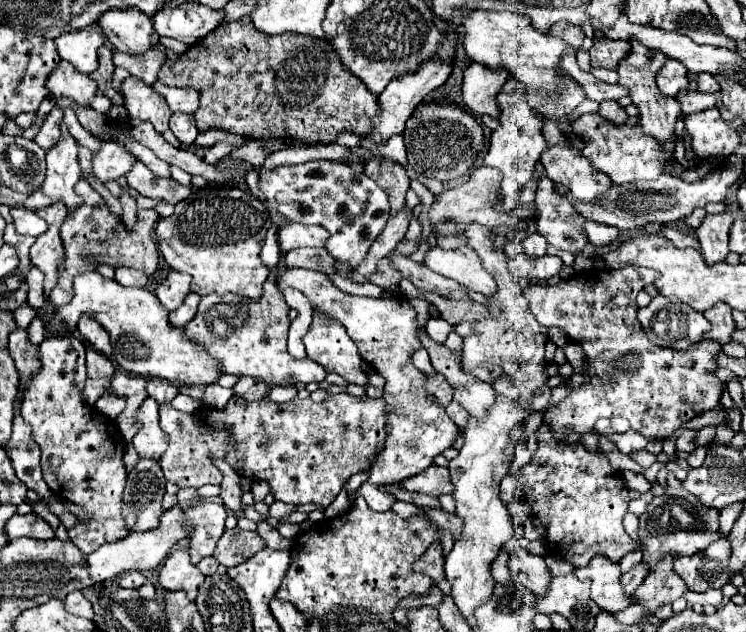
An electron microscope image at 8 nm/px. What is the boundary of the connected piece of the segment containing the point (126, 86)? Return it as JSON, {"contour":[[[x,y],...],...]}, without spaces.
{"contour":[[[128,77],[120,85],[120,93],[124,95],[124,107],[130,119],[150,121],[154,129],[158,129],[158,133],[164,133],[168,129],[168,119],[172,113],[164,97],[158,95],[144,81],[136,77]]]}

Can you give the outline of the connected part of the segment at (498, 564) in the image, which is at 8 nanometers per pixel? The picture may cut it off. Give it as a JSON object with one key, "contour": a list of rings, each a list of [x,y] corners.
{"contour":[[[500,551],[500,555],[492,561],[490,571],[492,571],[492,577],[494,577],[496,581],[506,581],[506,579],[510,579],[510,567],[508,567],[508,553],[506,553],[506,551]]]}

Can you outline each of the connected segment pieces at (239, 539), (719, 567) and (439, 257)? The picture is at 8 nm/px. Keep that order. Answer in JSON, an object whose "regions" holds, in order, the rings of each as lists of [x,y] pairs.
{"regions":[[[[240,527],[226,529],[222,539],[216,545],[214,557],[226,567],[238,567],[242,561],[248,561],[254,553],[264,549],[264,539],[258,531],[244,531]]],[[[718,539],[690,557],[678,557],[674,561],[674,571],[684,579],[690,591],[702,593],[708,589],[720,589],[728,583],[728,561],[730,543],[728,539]]],[[[468,245],[444,251],[440,247],[432,247],[426,253],[424,265],[430,267],[434,273],[440,273],[448,279],[454,279],[462,285],[468,285],[472,291],[492,297],[496,293],[494,277],[480,265],[478,253]]]]}

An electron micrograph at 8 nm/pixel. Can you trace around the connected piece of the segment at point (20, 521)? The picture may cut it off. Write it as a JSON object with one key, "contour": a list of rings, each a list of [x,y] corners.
{"contour":[[[34,513],[12,515],[4,527],[4,533],[8,541],[18,539],[18,537],[32,537],[32,539],[52,539],[54,537],[52,527]]]}

